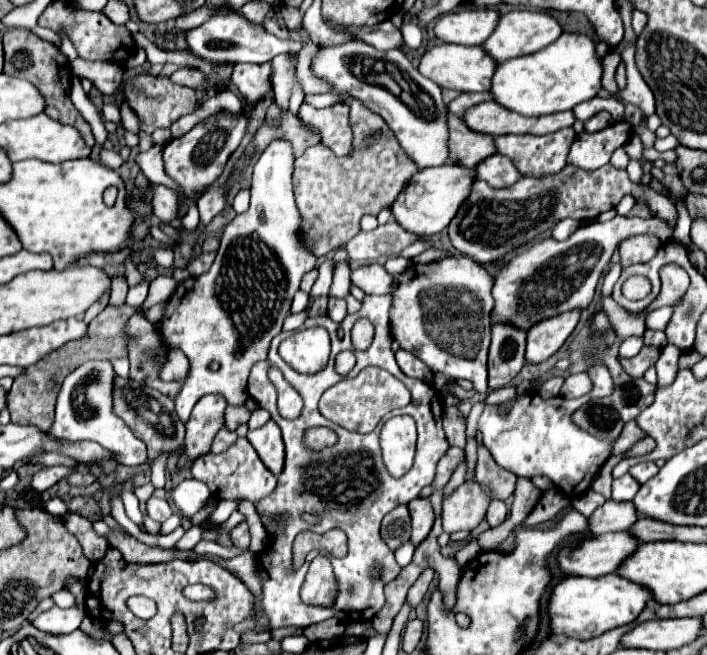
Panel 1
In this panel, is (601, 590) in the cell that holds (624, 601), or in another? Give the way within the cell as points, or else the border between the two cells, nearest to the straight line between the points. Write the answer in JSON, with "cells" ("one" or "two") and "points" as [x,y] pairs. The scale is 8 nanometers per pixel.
{"cells":"one","points":[[624,600]]}

